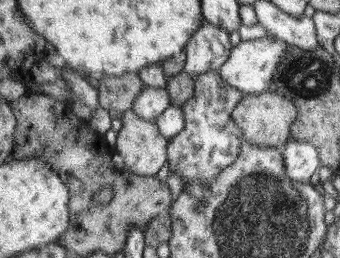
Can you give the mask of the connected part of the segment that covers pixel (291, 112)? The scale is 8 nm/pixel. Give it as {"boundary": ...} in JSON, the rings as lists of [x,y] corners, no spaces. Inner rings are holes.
{"boundary":[[[275,89],[261,94],[244,95],[234,112],[235,123],[243,131],[243,139],[257,146],[271,146],[283,150],[292,139],[292,125],[299,116],[299,108],[293,100],[285,98]]]}

